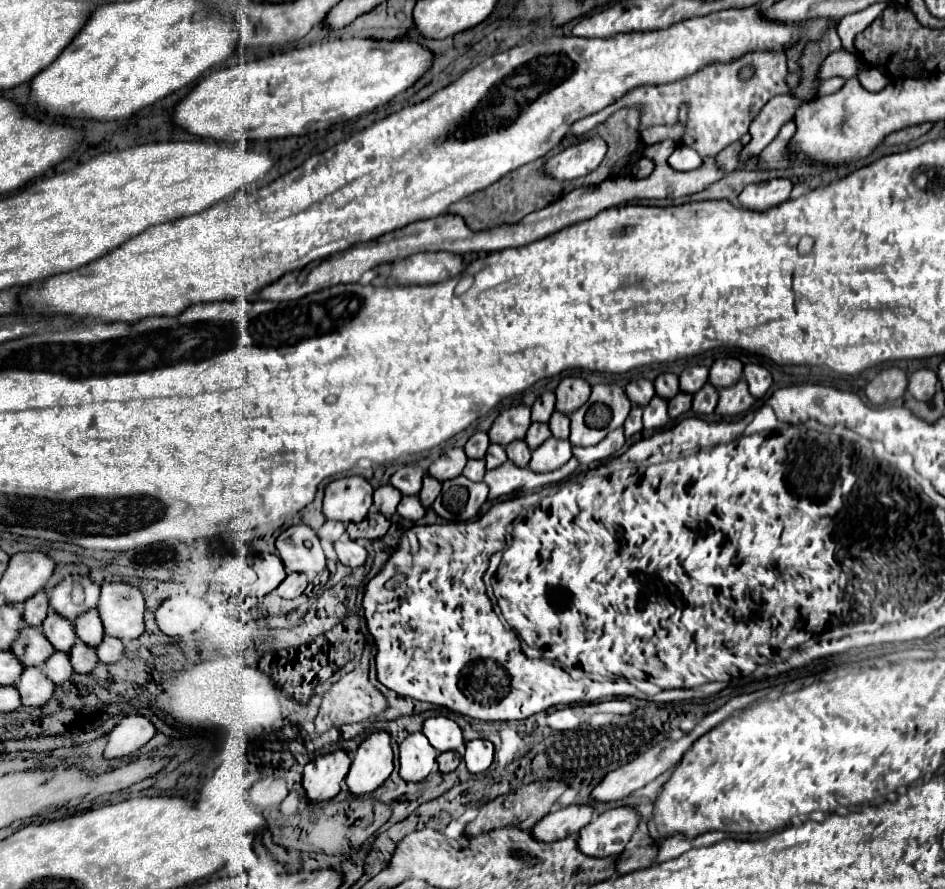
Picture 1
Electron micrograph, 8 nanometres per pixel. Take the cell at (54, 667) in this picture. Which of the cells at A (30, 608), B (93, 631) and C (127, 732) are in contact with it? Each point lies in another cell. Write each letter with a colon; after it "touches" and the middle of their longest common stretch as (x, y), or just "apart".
A: apart
B: apart
C: apart

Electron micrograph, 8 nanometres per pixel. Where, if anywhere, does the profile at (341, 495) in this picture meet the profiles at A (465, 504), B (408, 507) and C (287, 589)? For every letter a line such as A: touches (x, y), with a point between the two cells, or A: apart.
A: apart
B: apart
C: apart

